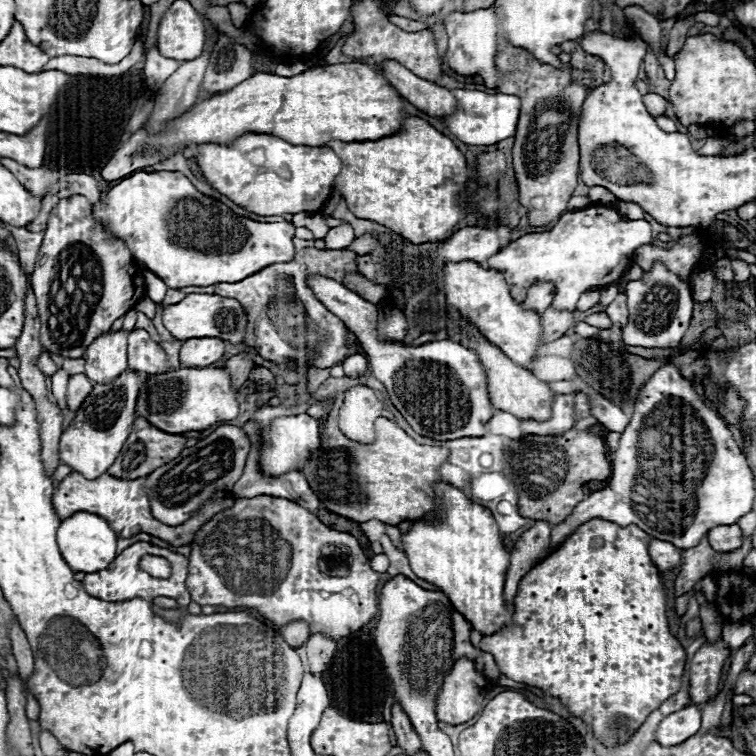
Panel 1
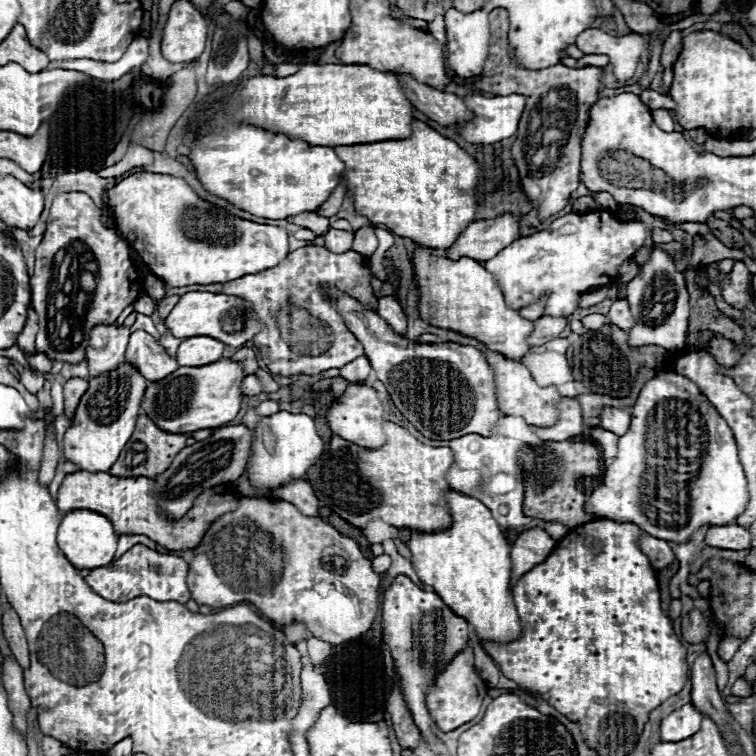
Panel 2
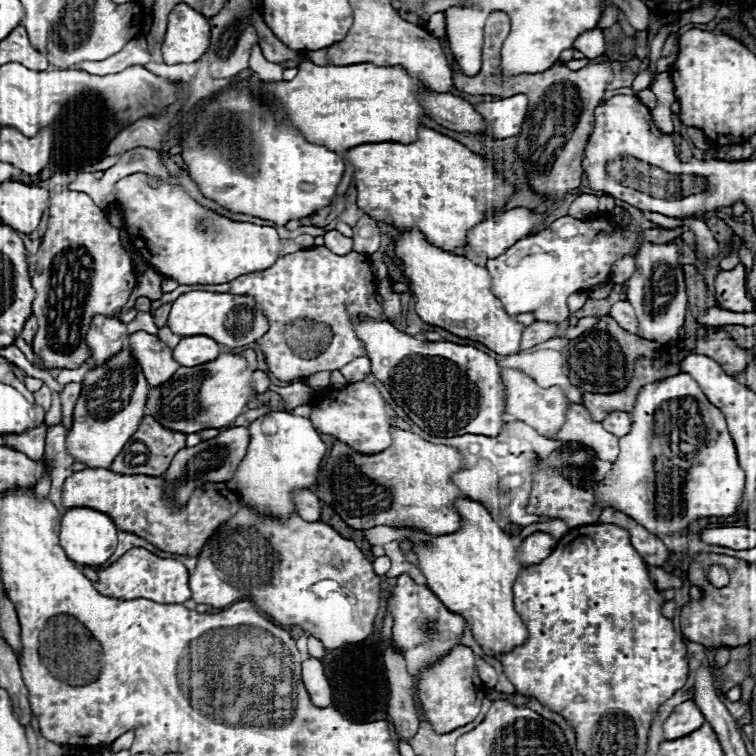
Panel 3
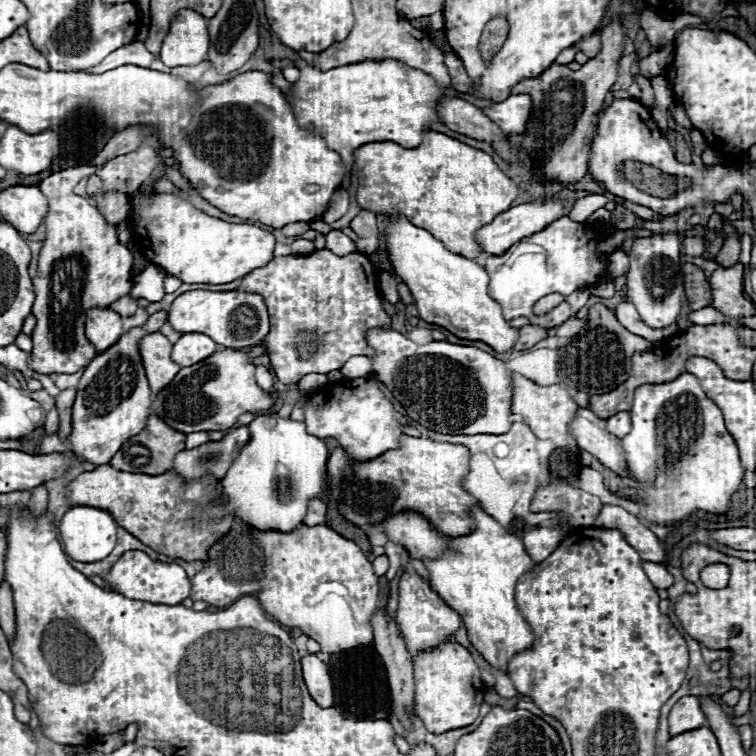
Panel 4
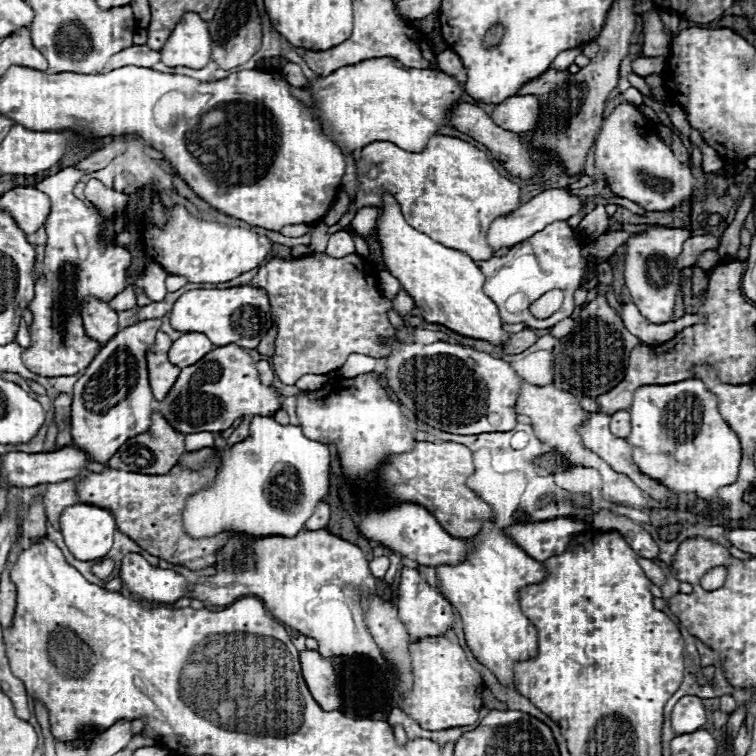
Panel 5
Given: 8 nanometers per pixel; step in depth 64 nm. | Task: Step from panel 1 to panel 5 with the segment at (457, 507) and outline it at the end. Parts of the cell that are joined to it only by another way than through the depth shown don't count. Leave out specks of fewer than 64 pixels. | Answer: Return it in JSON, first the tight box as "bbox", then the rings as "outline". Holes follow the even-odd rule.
{"bbox":[438,522,546,688],"outline":[[[494,522],[484,524],[482,532],[470,538],[474,550],[456,566],[438,566],[438,584],[442,594],[458,610],[464,626],[466,644],[474,658],[484,664],[504,686],[514,688],[514,664],[532,660],[538,654],[536,628],[520,608],[520,590],[546,580],[542,562],[532,560],[520,550]]]}

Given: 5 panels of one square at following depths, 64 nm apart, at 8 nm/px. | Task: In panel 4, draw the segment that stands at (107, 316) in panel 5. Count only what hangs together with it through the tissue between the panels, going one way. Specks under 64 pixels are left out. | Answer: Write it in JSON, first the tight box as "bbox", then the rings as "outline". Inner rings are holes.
{"bbox":[86,308,122,352],"outline":[[[90,308],[86,312],[86,338],[96,346],[96,352],[104,352],[122,336],[122,318],[110,308]]]}

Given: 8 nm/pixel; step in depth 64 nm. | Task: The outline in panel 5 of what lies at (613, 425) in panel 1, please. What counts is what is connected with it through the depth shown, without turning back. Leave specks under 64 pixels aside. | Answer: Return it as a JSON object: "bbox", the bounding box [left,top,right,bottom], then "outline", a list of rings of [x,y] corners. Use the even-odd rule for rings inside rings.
{"bbox":[610,410,632,438],"outline":[[[618,410],[612,414],[612,422],[610,422],[610,430],[614,436],[618,438],[628,438],[632,432],[630,426],[630,414],[626,410]]]}

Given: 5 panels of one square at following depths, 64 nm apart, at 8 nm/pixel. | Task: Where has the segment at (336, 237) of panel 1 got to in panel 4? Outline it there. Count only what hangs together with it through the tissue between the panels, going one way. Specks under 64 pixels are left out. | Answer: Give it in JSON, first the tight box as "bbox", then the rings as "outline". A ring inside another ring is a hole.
{"bbox":[326,230,356,256],"outline":[[[332,230],[330,234],[326,234],[326,250],[334,252],[336,256],[346,256],[356,252],[354,242],[340,230]]]}

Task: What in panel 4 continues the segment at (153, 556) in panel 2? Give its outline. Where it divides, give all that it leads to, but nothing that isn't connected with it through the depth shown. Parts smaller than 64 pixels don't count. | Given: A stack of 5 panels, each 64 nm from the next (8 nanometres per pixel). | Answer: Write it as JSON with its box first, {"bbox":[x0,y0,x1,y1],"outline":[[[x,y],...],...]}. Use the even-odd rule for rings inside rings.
{"bbox":[104,550,190,606],"outline":[[[140,550],[124,552],[122,558],[104,576],[104,582],[106,582],[106,590],[114,590],[132,600],[146,600],[146,602],[154,602],[154,604],[174,606],[190,596],[190,580],[186,578],[184,568],[180,568],[178,564],[154,562]]]}

